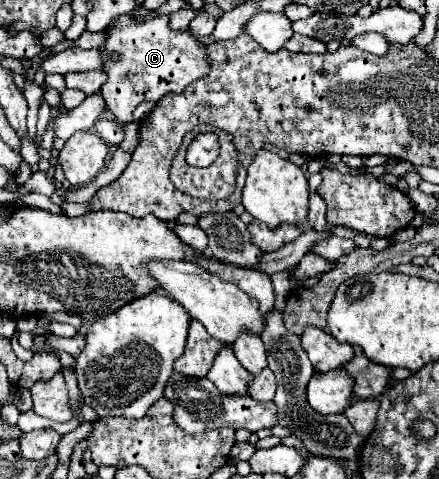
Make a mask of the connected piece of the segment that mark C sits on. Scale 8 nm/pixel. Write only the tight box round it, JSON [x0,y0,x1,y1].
[100,16,210,124]

